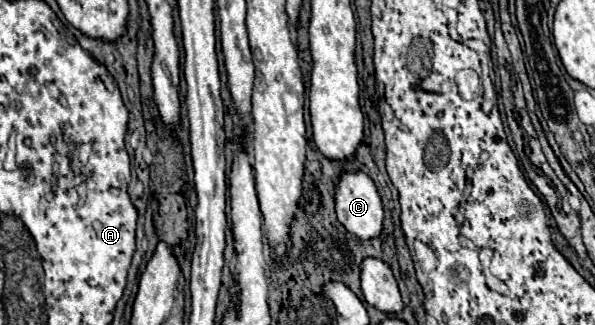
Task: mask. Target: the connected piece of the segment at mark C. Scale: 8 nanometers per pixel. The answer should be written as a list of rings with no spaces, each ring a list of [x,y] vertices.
[[[344,173],[336,187],[338,221],[358,239],[374,239],[382,233],[384,209],[374,181],[364,173]]]

